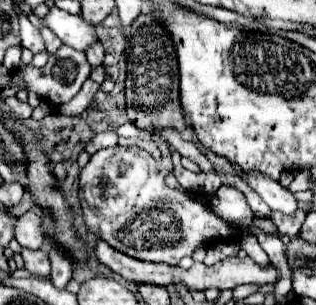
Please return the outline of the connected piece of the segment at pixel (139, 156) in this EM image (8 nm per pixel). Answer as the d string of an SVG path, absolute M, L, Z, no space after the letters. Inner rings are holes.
M165 141L161 153L161 159L153 159L135 145L117 145L91 155L79 177L79 199L87 227L113 249L135 259L141 257L141 249L167 247L175 241L191 255L203 243L233 239L237 229L211 213L209 203L167 187L165 177L173 171L173 165Z

